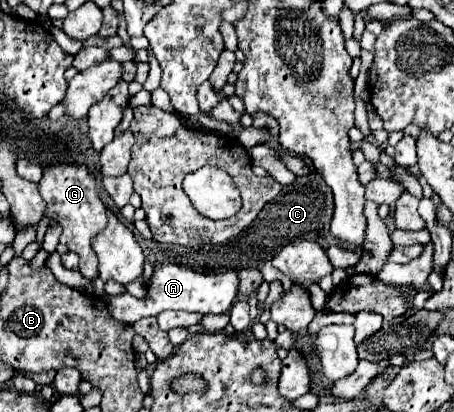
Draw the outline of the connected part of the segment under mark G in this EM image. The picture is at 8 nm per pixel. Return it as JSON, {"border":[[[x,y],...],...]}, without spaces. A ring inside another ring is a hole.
{"border":[[[83,165],[49,167],[45,169],[43,179],[39,181],[39,191],[47,201],[47,217],[43,225],[49,219],[55,219],[63,227],[59,243],[65,243],[71,251],[79,255],[79,273],[87,279],[95,279],[99,275],[99,259],[91,247],[91,241],[107,227],[107,207],[99,197],[95,177]],[[87,213],[89,213],[89,219],[87,219]]]}

